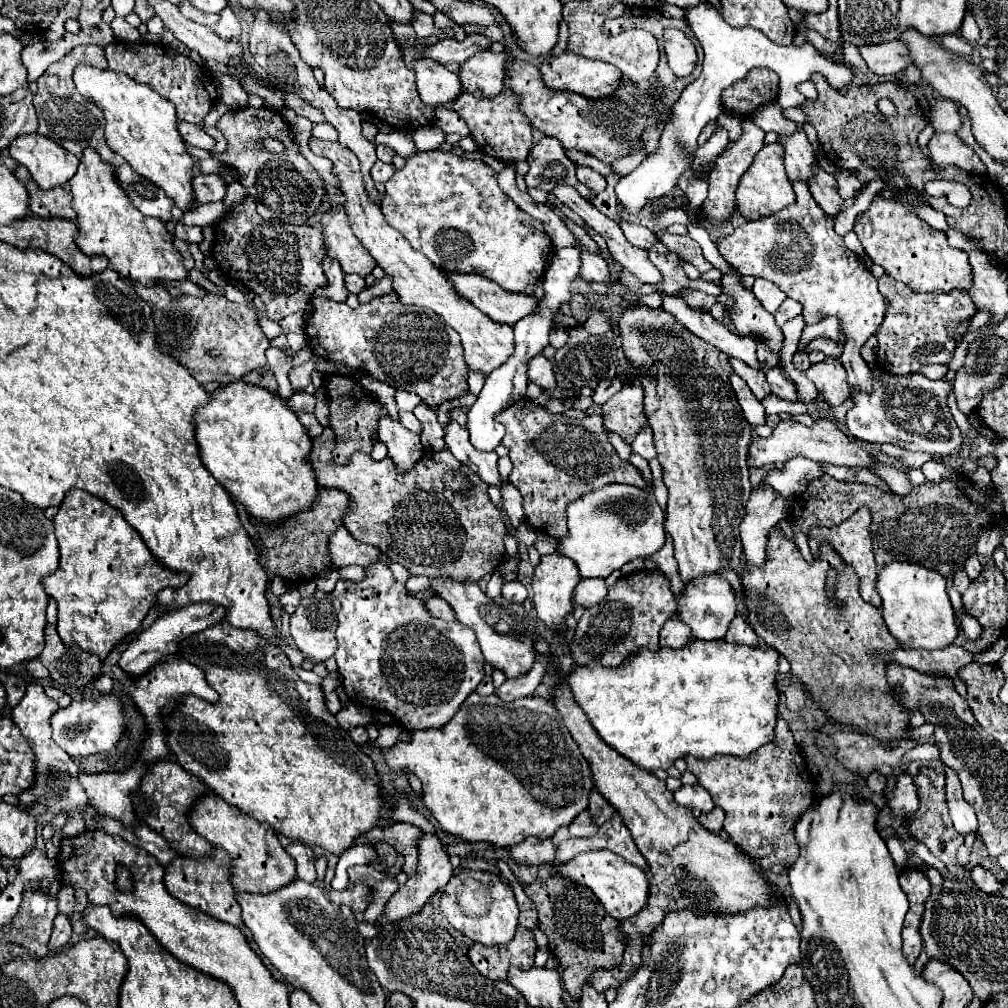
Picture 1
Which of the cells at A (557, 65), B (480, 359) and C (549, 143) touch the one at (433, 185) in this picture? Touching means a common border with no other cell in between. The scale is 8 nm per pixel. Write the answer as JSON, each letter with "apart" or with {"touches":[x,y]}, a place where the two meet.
{"A":"apart","B":{"touches":[408,241]},"C":"apart"}

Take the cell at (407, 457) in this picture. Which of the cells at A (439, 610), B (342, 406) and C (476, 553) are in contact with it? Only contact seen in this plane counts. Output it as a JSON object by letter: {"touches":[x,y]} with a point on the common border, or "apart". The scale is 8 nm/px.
{"A":"apart","B":{"touches":[377,420]},"C":{"touches":[409,468]}}

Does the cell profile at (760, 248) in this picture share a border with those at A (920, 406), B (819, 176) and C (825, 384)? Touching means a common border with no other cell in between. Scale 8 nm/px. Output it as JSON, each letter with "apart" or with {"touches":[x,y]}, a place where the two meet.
{"A":{"touches":[872,385]},"B":{"touches":[817,203]},"C":{"touches":[846,374]}}

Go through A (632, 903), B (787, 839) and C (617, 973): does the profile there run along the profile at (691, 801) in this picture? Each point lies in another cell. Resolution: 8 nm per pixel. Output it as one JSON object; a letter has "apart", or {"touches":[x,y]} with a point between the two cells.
{"A":"apart","B":{"touches":[708,792]},"C":{"touches":[679,803]}}

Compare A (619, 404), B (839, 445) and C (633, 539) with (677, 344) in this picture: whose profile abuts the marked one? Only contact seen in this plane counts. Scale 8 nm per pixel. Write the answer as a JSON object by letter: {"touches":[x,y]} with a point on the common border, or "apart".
{"A":{"touches":[642,400]},"B":{"touches":[747,451]},"C":{"touches":[664,522]}}

